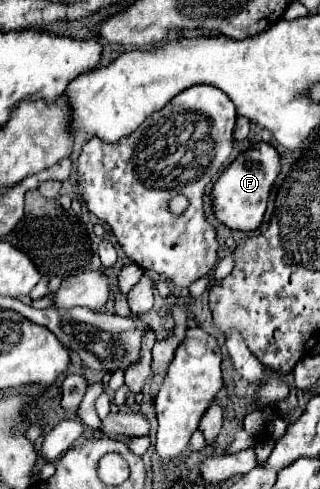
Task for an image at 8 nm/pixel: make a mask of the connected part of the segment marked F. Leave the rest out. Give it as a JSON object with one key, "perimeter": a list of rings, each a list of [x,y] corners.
{"perimeter":[[[260,142],[238,154],[236,160],[228,166],[228,170],[216,180],[212,188],[212,210],[214,216],[230,230],[252,232],[262,224],[266,202],[270,196],[270,188],[280,174],[280,156],[272,144]]]}

